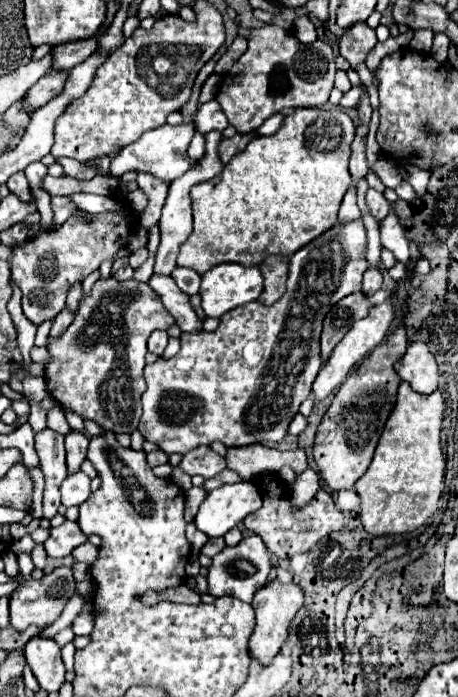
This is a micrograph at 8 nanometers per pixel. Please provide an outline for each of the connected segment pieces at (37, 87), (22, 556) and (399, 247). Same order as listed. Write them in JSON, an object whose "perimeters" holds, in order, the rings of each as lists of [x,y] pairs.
{"perimeters":[[[[52,70],[44,78],[40,78],[28,90],[28,96],[24,96],[24,110],[32,112],[32,110],[44,106],[44,102],[50,102],[56,94],[60,94],[60,90],[64,90],[66,78],[68,78],[68,72],[64,72],[64,70]]],[[[18,552],[18,568],[20,568],[20,574],[24,578],[30,578],[30,572],[34,570],[34,564],[32,564],[32,558],[28,552]]],[[[390,210],[390,214],[384,218],[384,222],[380,226],[380,232],[382,232],[382,236],[380,236],[382,246],[386,250],[390,250],[396,256],[398,262],[408,266],[408,262],[410,262],[410,244],[408,244],[406,236],[404,236],[400,224],[398,224],[398,218],[396,218],[394,210]]]]}

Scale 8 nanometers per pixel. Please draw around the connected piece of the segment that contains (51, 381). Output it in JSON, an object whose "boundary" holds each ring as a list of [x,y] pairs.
{"boundary":[[[100,278],[92,286],[92,290],[80,300],[78,316],[74,318],[72,326],[62,336],[50,338],[46,342],[50,358],[44,364],[44,380],[50,396],[72,414],[84,420],[92,420],[104,430],[110,430],[114,434],[132,434],[142,416],[140,398],[146,392],[146,342],[154,330],[168,330],[172,324],[174,318],[164,310],[164,306],[160,306],[160,298],[156,298],[154,290],[134,290],[134,280],[118,282],[114,278]]]}

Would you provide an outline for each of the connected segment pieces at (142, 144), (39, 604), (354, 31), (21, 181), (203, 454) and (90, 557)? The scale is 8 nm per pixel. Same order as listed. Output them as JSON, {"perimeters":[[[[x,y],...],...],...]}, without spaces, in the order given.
{"perimeters":[[[[164,124],[156,130],[148,130],[144,132],[136,142],[124,146],[112,160],[110,164],[110,170],[108,170],[108,176],[114,176],[114,178],[120,178],[124,176],[126,172],[134,170],[134,172],[146,172],[146,174],[152,174],[160,180],[164,180],[166,184],[174,182],[178,176],[182,176],[190,166],[192,166],[192,160],[188,158],[188,144],[194,136],[194,124],[180,124],[180,126],[170,126],[170,124]]],[[[60,566],[54,572],[44,574],[40,580],[34,580],[34,578],[26,580],[10,596],[10,624],[16,630],[26,630],[30,624],[36,624],[36,626],[52,624],[64,610],[70,596],[74,594],[74,588],[76,588],[76,584],[74,584],[70,566]]],[[[356,22],[348,30],[344,30],[344,34],[338,40],[340,56],[344,56],[350,62],[350,66],[356,68],[356,64],[366,60],[366,54],[374,48],[376,42],[378,40],[374,30],[366,22]]],[[[16,172],[16,174],[6,182],[6,186],[8,186],[10,192],[16,194],[22,202],[24,202],[24,200],[28,202],[28,200],[32,198],[28,180],[26,176],[24,176],[24,172]]],[[[198,446],[184,456],[180,468],[184,468],[190,476],[200,474],[204,478],[212,478],[226,468],[226,460],[224,456],[216,454],[210,446]]],[[[86,542],[84,546],[76,548],[76,550],[72,552],[72,556],[74,556],[74,560],[78,560],[78,562],[86,562],[88,566],[92,566],[92,564],[96,562],[96,558],[98,558],[98,550],[92,548],[90,542]]]]}

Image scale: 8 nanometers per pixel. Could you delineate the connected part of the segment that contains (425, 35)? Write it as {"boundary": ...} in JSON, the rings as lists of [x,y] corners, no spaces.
{"boundary":[[[416,30],[414,38],[410,42],[410,48],[420,52],[420,54],[428,54],[432,48],[432,38],[434,38],[434,34],[430,30],[420,30],[420,32]]]}

